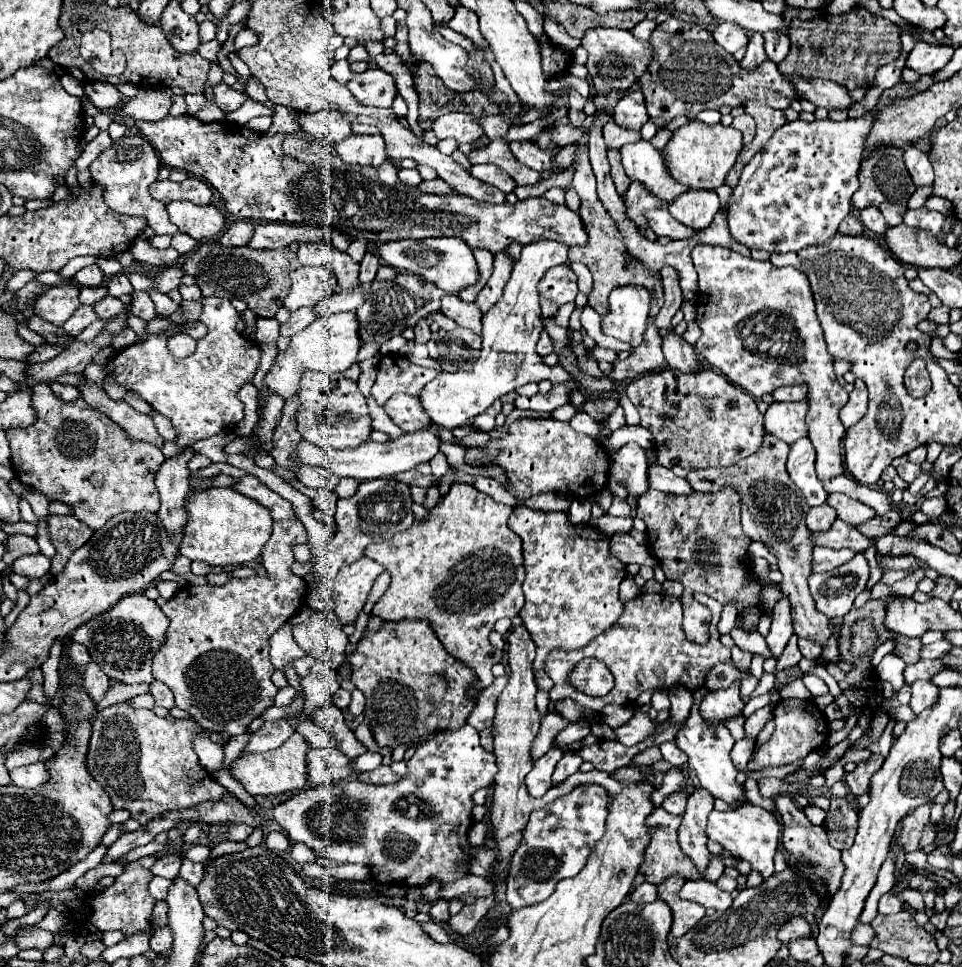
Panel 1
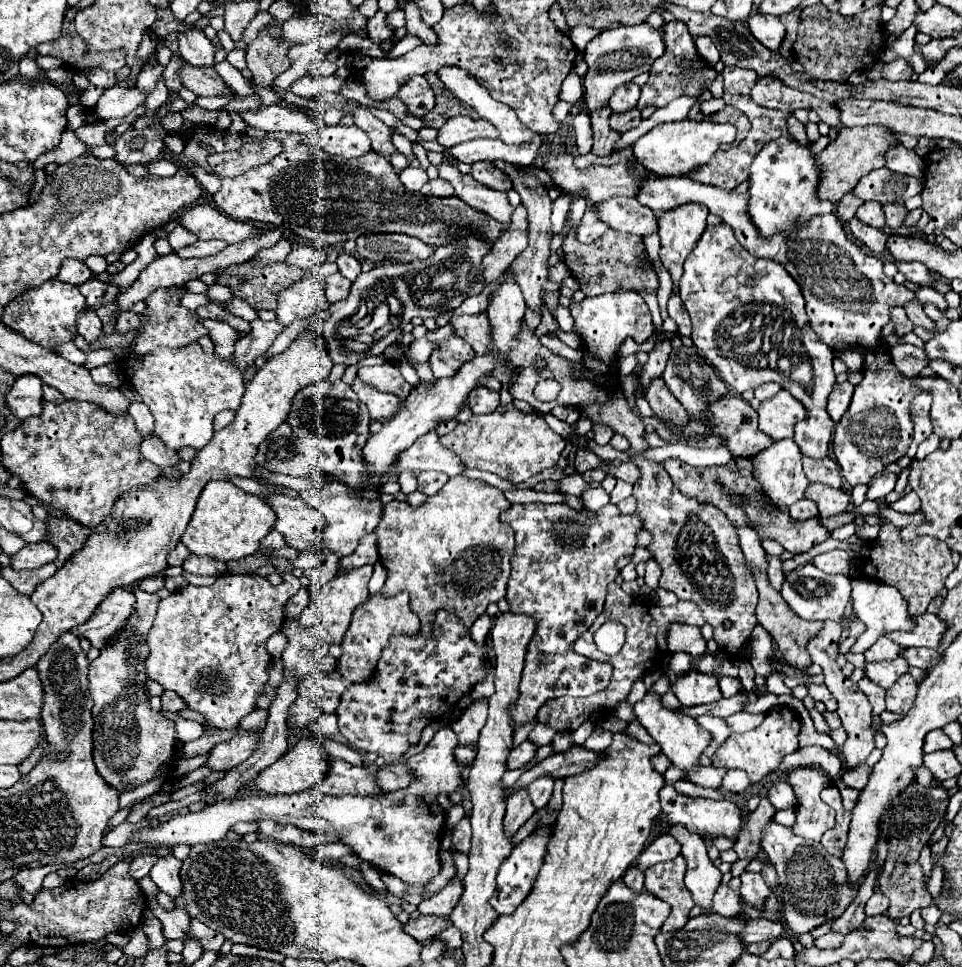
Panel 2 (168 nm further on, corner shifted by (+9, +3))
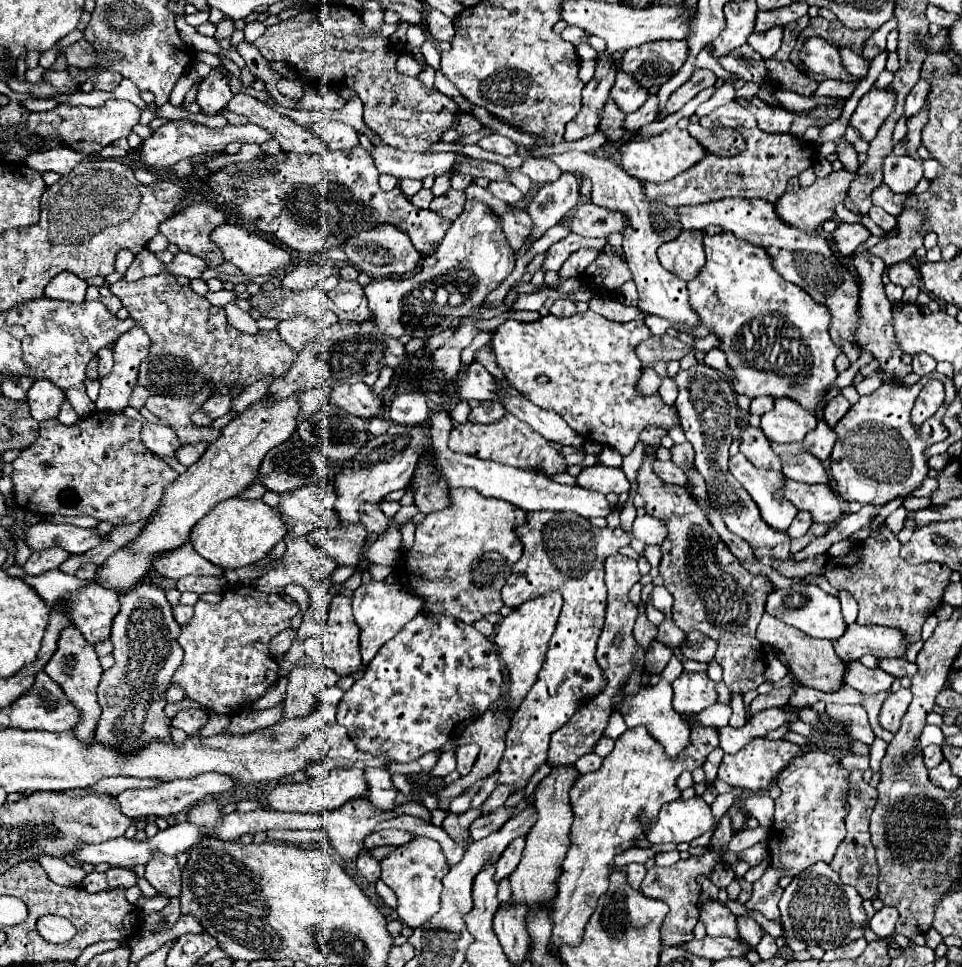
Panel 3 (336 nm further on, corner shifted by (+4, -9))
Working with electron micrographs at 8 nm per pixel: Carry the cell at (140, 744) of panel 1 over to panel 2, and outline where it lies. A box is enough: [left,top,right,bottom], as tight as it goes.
[88,588,176,792]

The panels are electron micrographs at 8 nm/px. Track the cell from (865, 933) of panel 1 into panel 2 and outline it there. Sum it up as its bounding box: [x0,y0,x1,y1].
[814,932,844,949]

